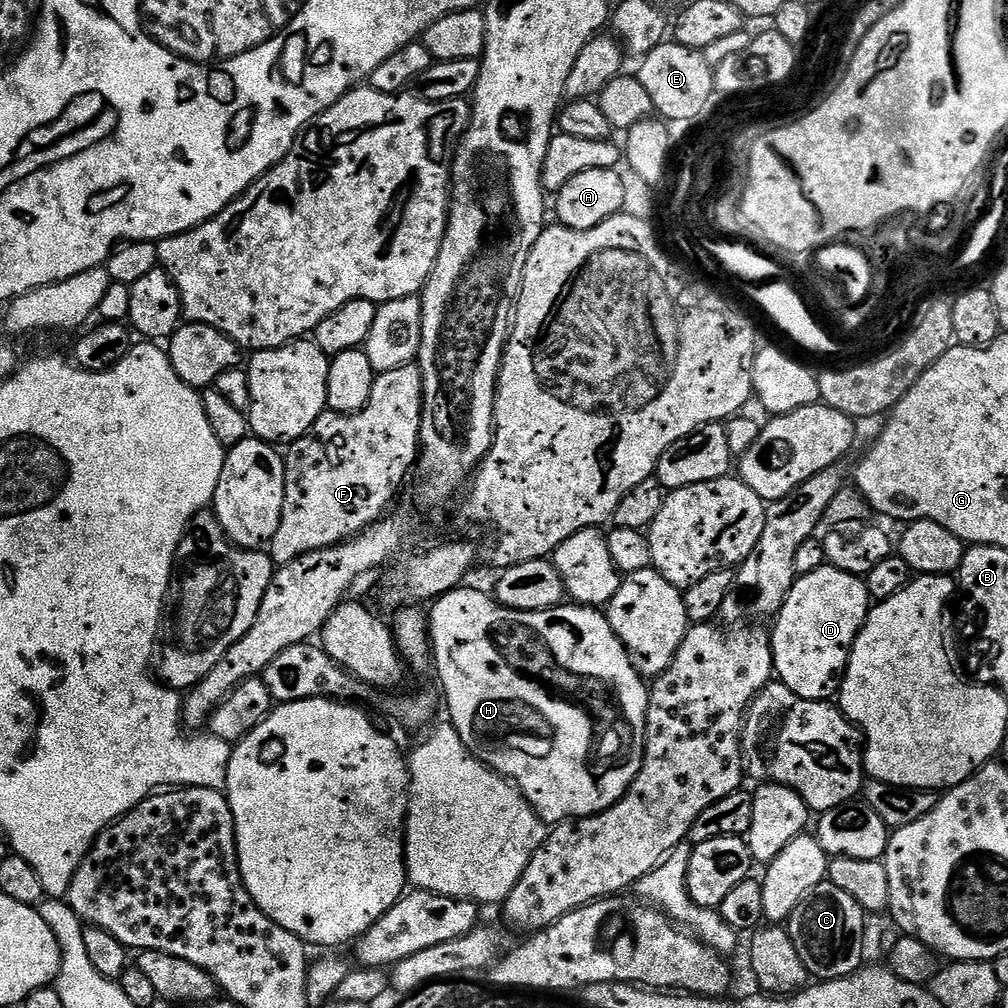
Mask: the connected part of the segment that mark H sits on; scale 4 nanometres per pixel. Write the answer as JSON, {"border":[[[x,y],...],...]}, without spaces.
{"border":[[[468,586],[455,588],[452,592],[437,597],[431,608],[432,612],[429,611],[427,617],[434,672],[436,668],[436,676],[444,687],[444,700],[448,703],[447,719],[452,727],[458,730],[458,738],[462,738],[462,742],[468,747],[468,753],[477,757],[499,776],[511,780],[545,825],[555,826],[578,820],[581,816],[596,816],[607,808],[613,808],[628,793],[628,787],[634,782],[644,761],[644,727],[648,725],[650,688],[645,677],[641,676],[632,664],[618,634],[614,634],[607,615],[599,607],[577,606],[572,602],[537,612],[519,612],[502,606],[489,593],[487,596],[486,593]]]}

